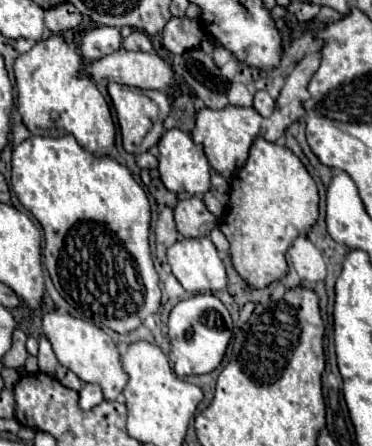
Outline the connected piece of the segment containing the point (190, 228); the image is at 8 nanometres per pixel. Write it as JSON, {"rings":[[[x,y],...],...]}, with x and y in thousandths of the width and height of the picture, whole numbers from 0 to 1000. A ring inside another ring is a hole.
{"rings":[[[538,442],[478,451],[478,460],[468,464],[468,491],[478,522],[495,531],[554,531],[586,500],[586,491],[570,487]]]}

